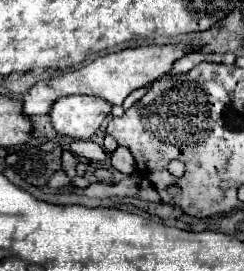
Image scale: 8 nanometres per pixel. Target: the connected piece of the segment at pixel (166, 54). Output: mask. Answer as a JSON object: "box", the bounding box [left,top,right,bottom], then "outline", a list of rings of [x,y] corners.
{"box":[18,44,190,116],"outline":[[[168,44],[168,46],[138,46],[138,48],[126,48],[120,52],[112,52],[106,56],[96,58],[94,62],[90,62],[88,66],[64,72],[60,76],[54,76],[50,80],[40,80],[36,82],[26,94],[22,94],[18,100],[22,104],[24,114],[36,116],[36,114],[48,114],[50,106],[62,98],[62,96],[72,96],[72,94],[88,94],[88,96],[98,96],[102,100],[106,100],[112,106],[120,106],[126,96],[130,92],[134,92],[136,88],[146,86],[148,82],[158,80],[160,76],[164,76],[172,64],[182,58],[184,54],[190,52],[190,46],[184,44]]]}

